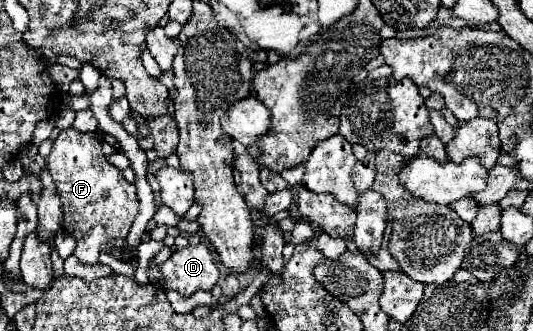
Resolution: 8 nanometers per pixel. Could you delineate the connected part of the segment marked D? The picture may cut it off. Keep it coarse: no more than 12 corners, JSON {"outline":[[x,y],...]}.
{"outline":[[204,243],[162,263],[164,287],[210,291],[220,279]]}

